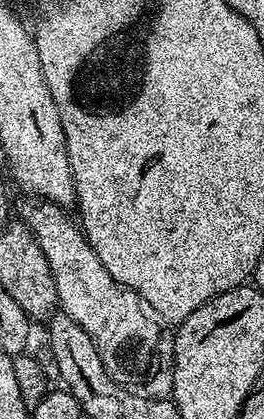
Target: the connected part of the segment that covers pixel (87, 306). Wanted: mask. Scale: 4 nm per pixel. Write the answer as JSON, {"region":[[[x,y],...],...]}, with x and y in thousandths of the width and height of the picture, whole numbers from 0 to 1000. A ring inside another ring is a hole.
{"region":[[[110,477],[72,511],[76,523],[106,539],[148,573],[148,592],[163,592],[163,611],[178,611],[178,630],[193,640],[193,659],[208,668],[208,697],[216,699],[216,728],[345,811],[360,811],[360,831],[375,840],[375,859],[390,859],[390,878],[420,897],[420,907],[447,912],[473,931],[496,931],[511,940],[538,940],[549,950],[636,952],[655,938],[655,847],[595,845],[610,826],[614,771],[557,737],[534,709],[455,683],[390,640],[375,611],[345,592],[345,582],[322,570],[322,551],[288,527],[277,530],[250,513],[235,494],[197,482]]]}

